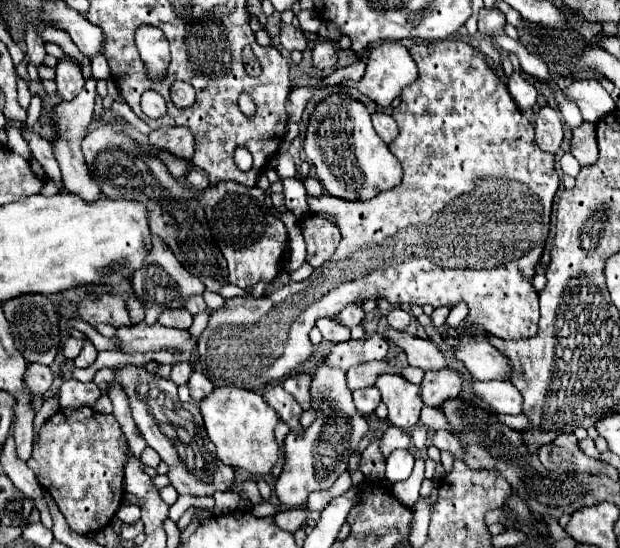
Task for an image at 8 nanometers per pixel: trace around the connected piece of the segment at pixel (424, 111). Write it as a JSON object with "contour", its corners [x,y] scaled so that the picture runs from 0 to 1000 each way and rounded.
{"contour":[[[705,73],[695,80],[669,80],[663,84],[663,102],[673,113],[676,124],[676,142],[660,153],[650,172],[647,172],[647,190],[634,197],[634,215],[644,226],[644,248],[627,263],[627,274],[637,281],[637,288],[650,303],[650,328],[644,339],[631,347],[611,350],[602,365],[547,365],[531,354],[521,354],[518,361],[498,358],[498,380],[502,387],[518,387],[537,394],[540,409],[550,420],[550,442],[540,456],[540,464],[515,489],[505,493],[502,507],[492,515],[466,515],[444,536],[431,544],[408,544],[408,540],[392,540],[392,544],[373,544],[363,551],[363,562],[353,562],[340,573],[334,599],[327,609],[318,617],[318,646],[321,646],[321,668],[327,672],[327,682],[344,697],[347,708],[353,704],[382,704],[392,712],[405,715],[424,715],[431,701],[453,697],[460,686],[466,686],[482,664],[498,657],[505,650],[505,628],[498,620],[498,602],[508,595],[508,584],[518,577],[537,580],[544,577],[556,558],[573,555],[576,547],[592,551],[592,547],[611,547],[621,544],[631,558],[650,558],[650,555],[673,555],[685,558],[695,555],[698,562],[731,562],[740,551],[750,551],[756,562],[756,573],[750,580],[747,599],[766,595],[769,602],[779,602],[785,609],[795,609],[811,620],[834,620],[847,613],[860,613],[866,606],[866,584],[869,584],[869,540],[866,529],[860,526],[860,504],[863,504],[863,485],[873,474],[882,431],[885,431],[885,401],[889,401],[889,372],[892,358],[902,343],[902,321],[895,314],[895,285],[885,277],[873,277],[873,270],[860,255],[860,226],[850,219],[850,212],[837,201],[831,182],[824,179],[815,150],[805,142],[798,128],[792,128],[782,113],[782,102],[760,88],[750,77],[740,73]]]}

